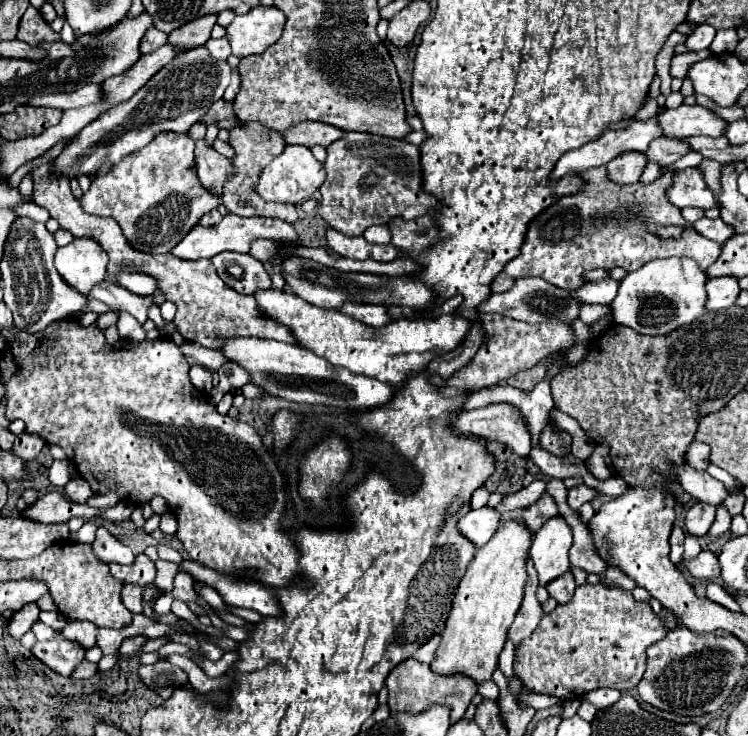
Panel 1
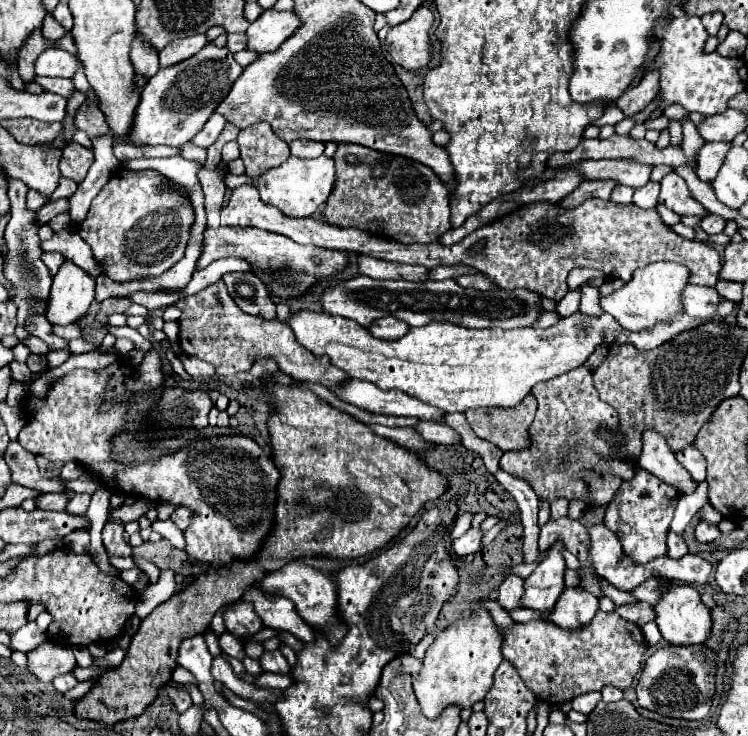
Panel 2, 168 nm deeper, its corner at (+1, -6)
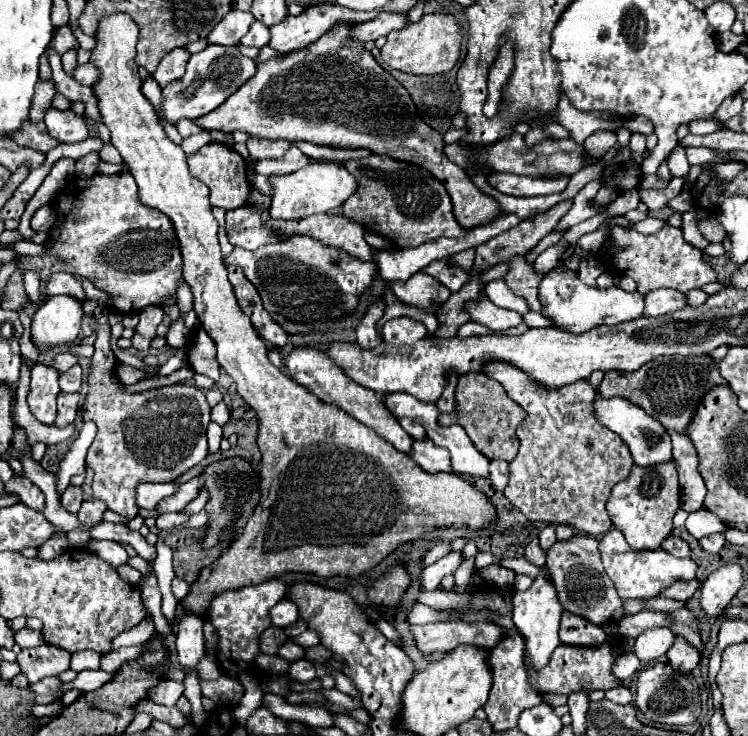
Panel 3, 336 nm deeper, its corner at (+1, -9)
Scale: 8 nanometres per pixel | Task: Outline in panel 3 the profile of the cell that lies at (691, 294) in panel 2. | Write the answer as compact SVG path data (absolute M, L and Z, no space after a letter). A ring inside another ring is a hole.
M654 289L648 293L646 299L646 311L644 315L648 317L658 317L658 315L666 315L666 313L674 313L678 309L688 307L688 299L684 293L676 291L676 289Z

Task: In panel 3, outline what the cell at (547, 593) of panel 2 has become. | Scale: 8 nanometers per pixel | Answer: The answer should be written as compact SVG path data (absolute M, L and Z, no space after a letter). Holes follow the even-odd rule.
M534 581L530 585L530 589L512 593L512 621L526 639L528 657L530 657L534 669L542 669L548 663L552 651L560 645L558 625L560 625L562 611L564 609L560 605L558 591L550 581Z

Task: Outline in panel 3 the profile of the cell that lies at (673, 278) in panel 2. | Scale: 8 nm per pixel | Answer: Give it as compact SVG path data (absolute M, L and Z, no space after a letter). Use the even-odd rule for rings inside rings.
M556 267L544 275L540 283L540 301L542 313L554 321L554 325L564 327L572 333L588 331L596 325L618 325L624 321L638 319L644 313L644 296L637 291L628 292L618 287L610 289L592 289L584 285L574 271L568 267Z

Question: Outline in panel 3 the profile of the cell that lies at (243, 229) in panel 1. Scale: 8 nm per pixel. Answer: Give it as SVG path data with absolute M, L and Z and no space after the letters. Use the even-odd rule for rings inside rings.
M308 237L282 239L280 243L268 243L256 251L234 247L222 261L228 265L242 267L244 275L258 289L262 303L270 313L282 313L294 321L322 321L338 319L356 309L358 297L378 273L376 263L360 261L350 257L346 251L326 247Z

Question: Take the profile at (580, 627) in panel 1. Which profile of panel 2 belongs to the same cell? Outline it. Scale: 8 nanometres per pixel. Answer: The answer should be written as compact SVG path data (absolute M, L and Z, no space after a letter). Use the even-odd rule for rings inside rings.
M598 612L594 616L594 620L580 630L562 630L552 622L530 620L526 624L512 624L512 628L508 628L506 634L502 634L504 658L516 666L516 670L520 672L526 686L536 692L538 700L542 700L550 706L558 706L560 702L572 700L572 698L592 692L592 690L602 690L604 686L616 686L620 690L626 690L632 684L636 672L640 670L640 660L642 660L646 648L648 648L648 644L644 640L642 630L636 624L620 618L616 612L614 614Z

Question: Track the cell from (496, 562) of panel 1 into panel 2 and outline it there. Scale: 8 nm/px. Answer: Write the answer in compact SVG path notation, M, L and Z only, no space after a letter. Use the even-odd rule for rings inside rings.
M472 604L472 614L466 614L456 624L448 626L424 656L424 666L414 682L414 694L426 718L434 720L448 706L458 706L460 710L484 700L492 688L494 672L502 662L502 640L500 630L494 624L490 612L480 604Z

